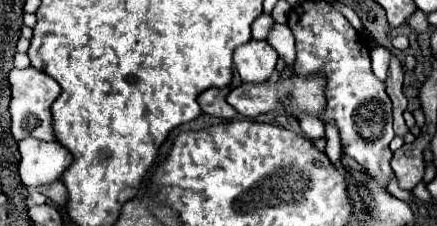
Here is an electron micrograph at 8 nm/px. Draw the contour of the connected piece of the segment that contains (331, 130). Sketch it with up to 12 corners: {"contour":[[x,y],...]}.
{"contour":[[326,123],[324,153],[338,167],[342,145],[338,127]]}

